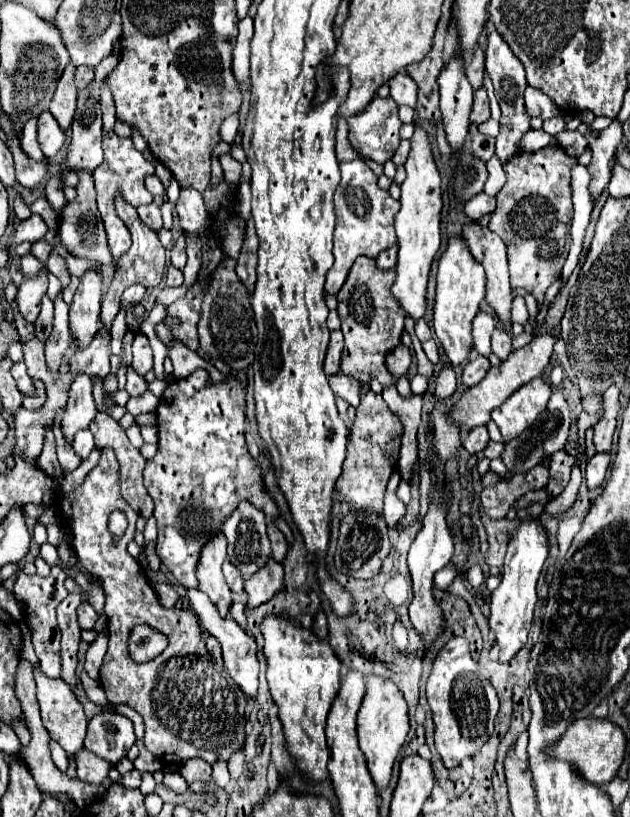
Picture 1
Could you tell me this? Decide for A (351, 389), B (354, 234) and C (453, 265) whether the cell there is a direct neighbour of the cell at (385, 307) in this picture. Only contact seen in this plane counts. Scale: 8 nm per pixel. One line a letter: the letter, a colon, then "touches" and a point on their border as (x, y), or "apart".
A: touches (352, 376)
B: touches (351, 267)
C: apart

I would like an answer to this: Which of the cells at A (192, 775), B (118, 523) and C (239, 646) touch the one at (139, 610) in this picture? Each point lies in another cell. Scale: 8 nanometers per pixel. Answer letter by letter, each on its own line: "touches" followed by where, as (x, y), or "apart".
A: touches (196, 757)
B: touches (124, 527)
C: touches (232, 679)

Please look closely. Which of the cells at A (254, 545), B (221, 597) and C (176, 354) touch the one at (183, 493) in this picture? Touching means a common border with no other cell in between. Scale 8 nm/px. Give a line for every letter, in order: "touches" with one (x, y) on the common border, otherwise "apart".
A: touches (237, 507)
B: touches (199, 559)
C: touches (208, 374)

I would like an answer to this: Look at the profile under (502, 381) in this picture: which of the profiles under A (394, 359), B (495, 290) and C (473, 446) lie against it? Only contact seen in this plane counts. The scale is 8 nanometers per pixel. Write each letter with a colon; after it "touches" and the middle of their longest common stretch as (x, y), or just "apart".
A: apart
B: apart
C: touches (477, 426)

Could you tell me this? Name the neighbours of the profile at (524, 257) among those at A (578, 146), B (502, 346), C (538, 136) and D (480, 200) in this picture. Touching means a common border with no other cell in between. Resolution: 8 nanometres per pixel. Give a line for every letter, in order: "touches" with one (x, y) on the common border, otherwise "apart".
A: touches (565, 152)
B: apart
C: touches (536, 150)
D: touches (495, 206)

